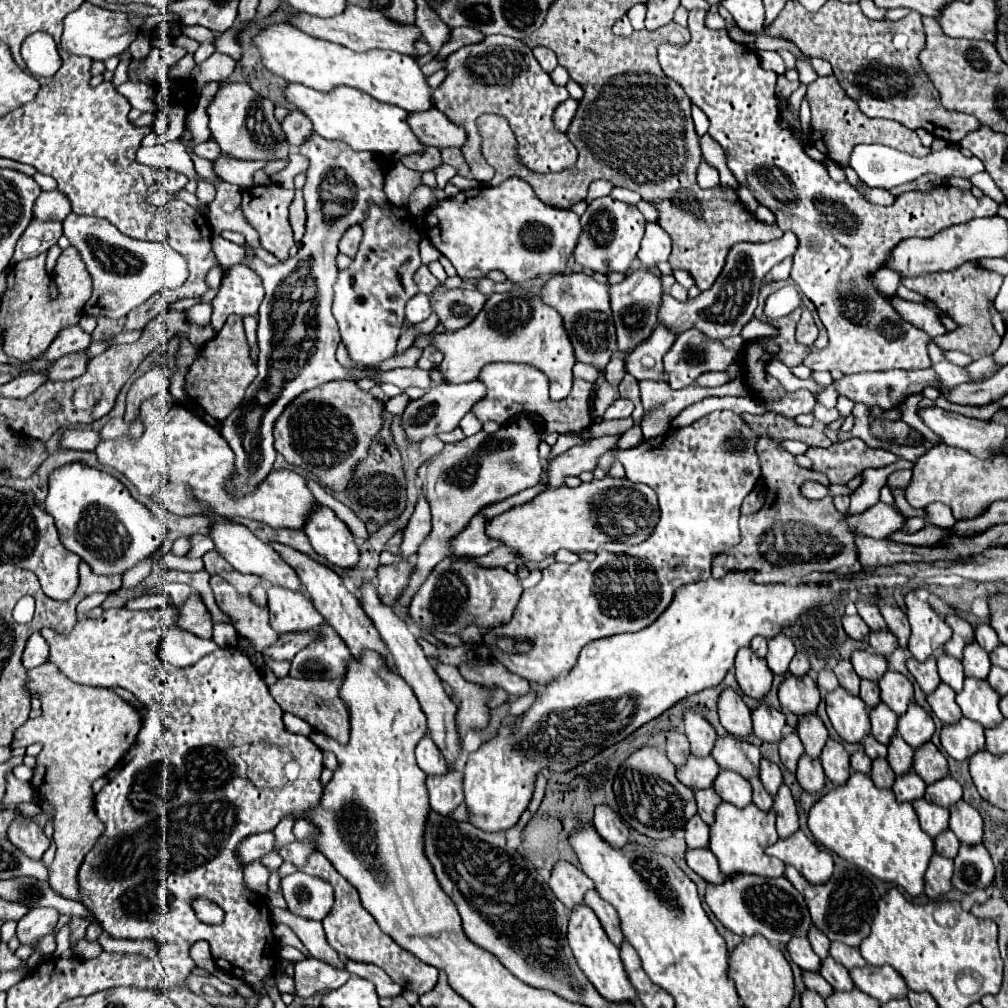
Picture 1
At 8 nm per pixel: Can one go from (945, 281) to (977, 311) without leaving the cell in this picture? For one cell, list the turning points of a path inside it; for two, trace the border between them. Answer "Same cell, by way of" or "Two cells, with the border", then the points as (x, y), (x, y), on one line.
Same cell, by way of (965, 294)

